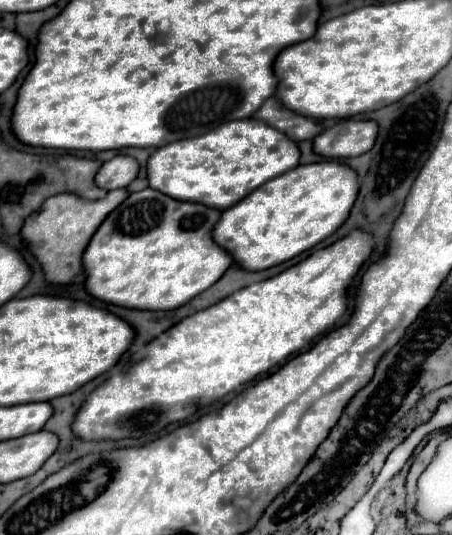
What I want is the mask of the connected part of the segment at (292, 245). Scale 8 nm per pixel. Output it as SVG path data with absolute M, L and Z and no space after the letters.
M335 161L299 165L267 181L241 203L225 209L213 227L213 241L245 271L263 271L281 265L315 247L337 231L357 197L357 173Z

